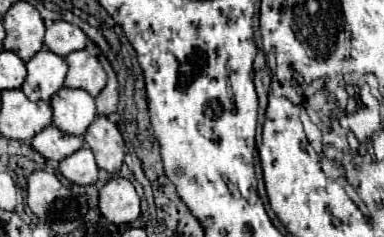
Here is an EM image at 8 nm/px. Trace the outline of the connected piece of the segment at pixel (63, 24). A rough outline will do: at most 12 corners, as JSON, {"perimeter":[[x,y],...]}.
{"perimeter":[[68,21],[46,29],[44,45],[66,57],[84,49],[88,37]]}

